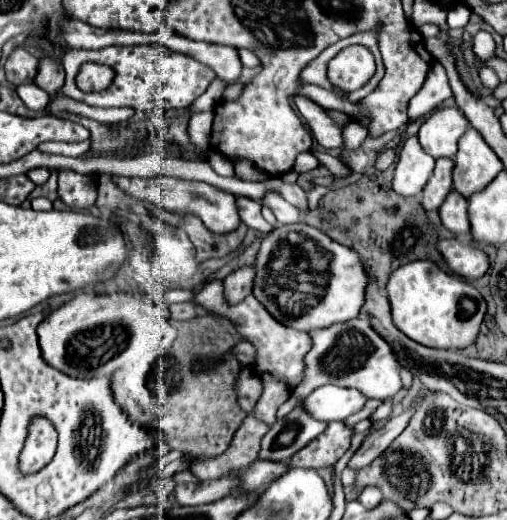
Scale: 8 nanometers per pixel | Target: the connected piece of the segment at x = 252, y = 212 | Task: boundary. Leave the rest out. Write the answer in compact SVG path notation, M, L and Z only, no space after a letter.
M237 196L237 208L239 208L239 216L241 216L241 222L247 224L249 228L255 228L259 232L271 232L271 224L267 224L261 216L261 204L251 200L251 198L245 198L245 196Z

